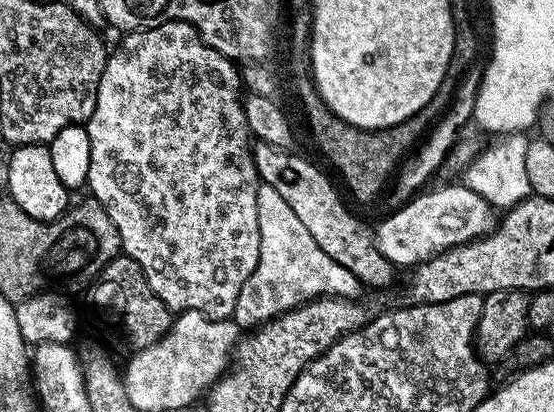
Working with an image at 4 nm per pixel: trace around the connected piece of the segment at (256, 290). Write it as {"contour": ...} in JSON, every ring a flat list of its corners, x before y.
{"contour":[[263,184,258,188,258,236,258,264,254,272,250,272,246,284,242,284,242,292,238,292,232,313,237,326,263,326,271,318,295,310,316,298,361,297,362,284,354,272,350,272,350,268,342,268,338,260,330,260,330,256,326,256,326,252,314,244,314,236,306,232,302,220,294,216,294,208,290,208,290,204,286,204,286,200,282,200,274,188]]}

